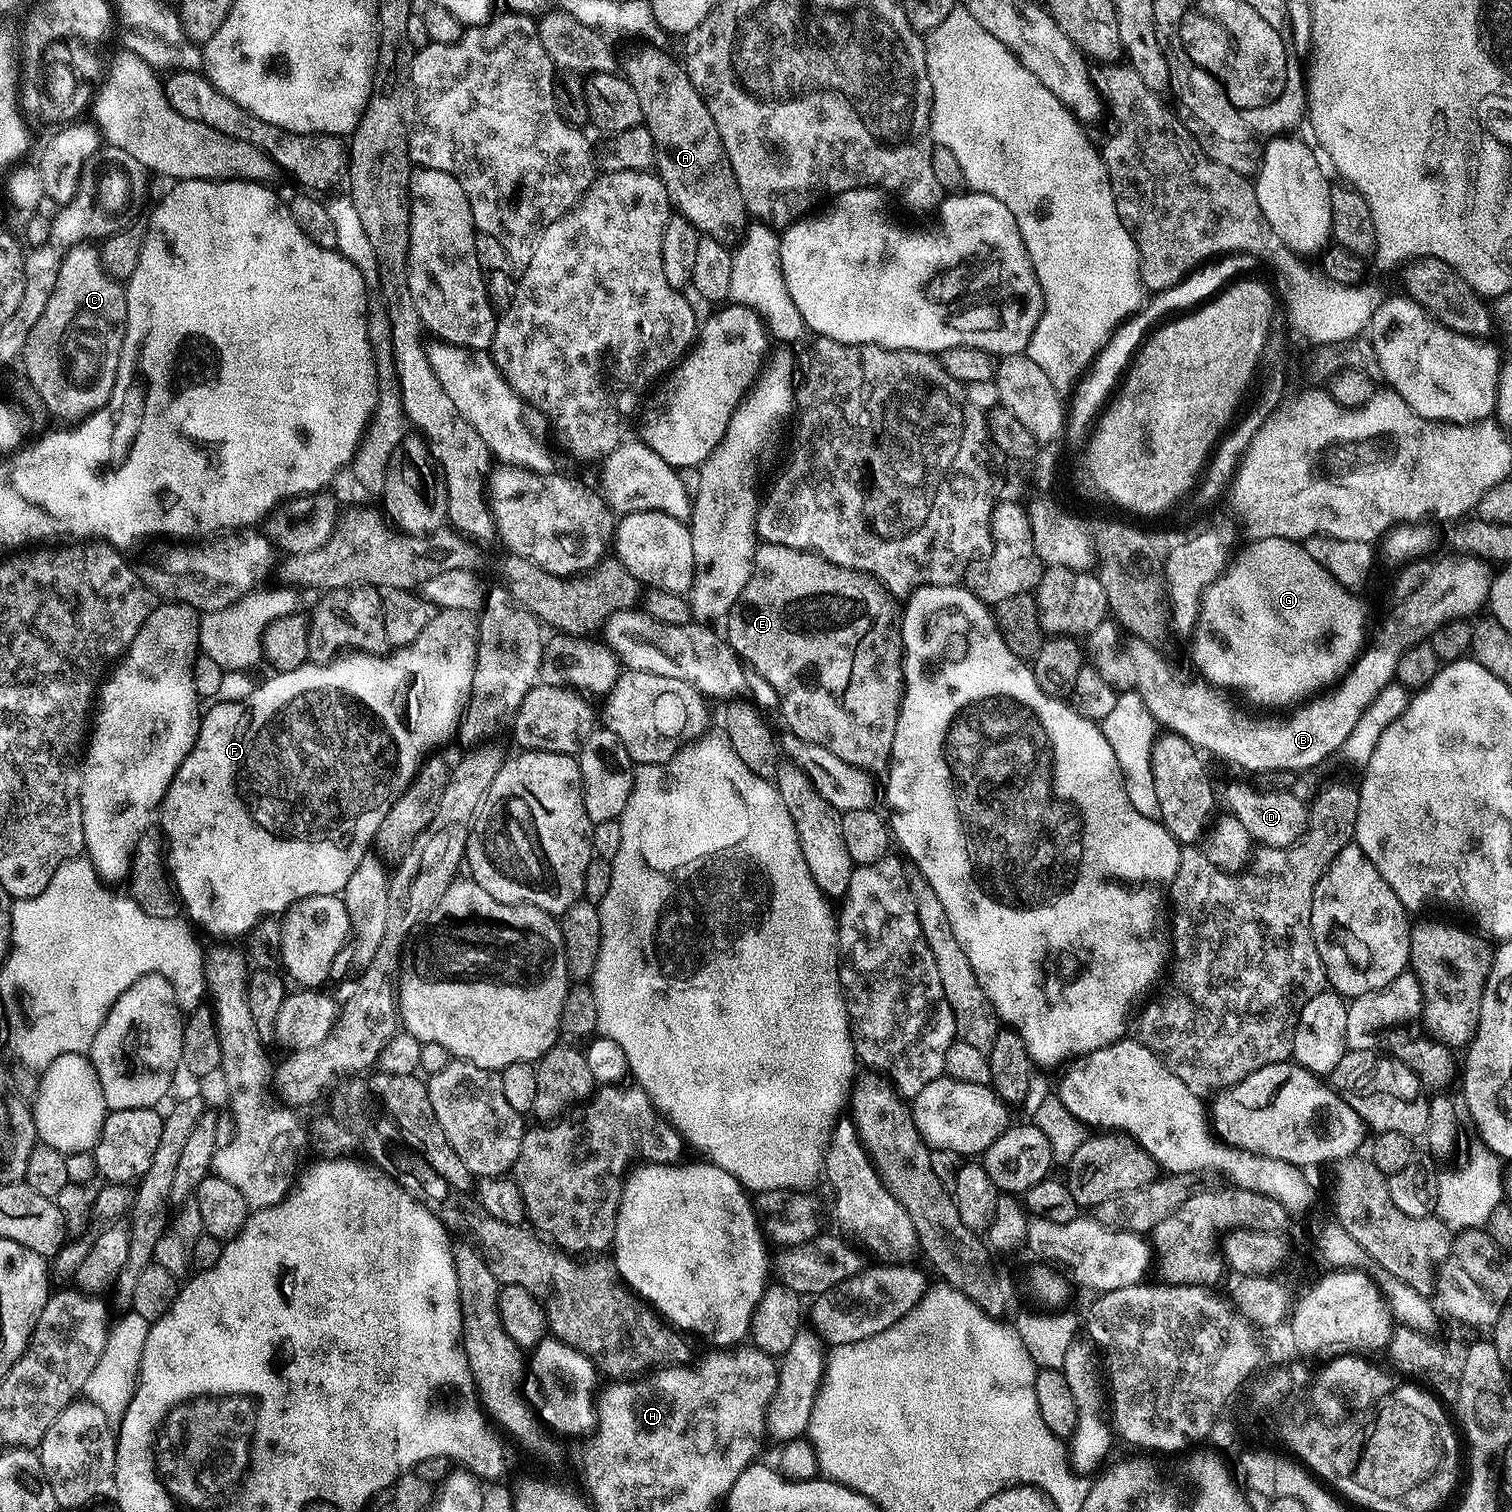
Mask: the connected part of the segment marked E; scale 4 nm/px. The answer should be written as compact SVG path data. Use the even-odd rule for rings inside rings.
M761 543L757 547L756 552L752 556L752 573L750 578L746 582L746 586L742 586L742 594L738 594L738 602L734 602L734 606L728 611L726 617L726 625L728 624L728 632L726 631L726 639L730 647L736 651L737 656L741 661L755 675L761 676L766 682L774 688L774 693L777 694L779 700L778 712L784 715L784 720L787 731L794 733L798 738L802 738L806 742L814 742L818 746L826 746L826 750L830 750L830 754L838 754L838 758L842 758L842 762L846 762L850 766L855 768L862 768L865 770L871 769L871 764L876 764L880 760L880 756L884 758L891 757L892 747L894 746L894 730L896 729L896 723L898 722L898 714L900 713L900 693L902 691L902 649L900 647L900 633L898 631L898 608L895 608L893 597L889 596L871 576L867 576L865 572L855 572L849 568L843 568L837 564L831 564L821 559L820 556L813 555L812 552L798 552L793 548L786 548L784 546L778 546L777 544L765 544Z

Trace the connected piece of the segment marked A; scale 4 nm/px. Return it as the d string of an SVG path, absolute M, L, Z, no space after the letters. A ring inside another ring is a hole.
M642 52L629 58L626 79L634 86L634 94L638 94L638 103L642 106L644 119L643 127L648 128L650 138L654 138L656 147L654 168L666 186L669 205L679 215L685 216L701 234L725 242L735 241L746 224L742 190L732 173L714 118L710 118L710 112L706 110L703 98L698 94L698 90L694 90L683 67L677 61L675 64L662 52Z

